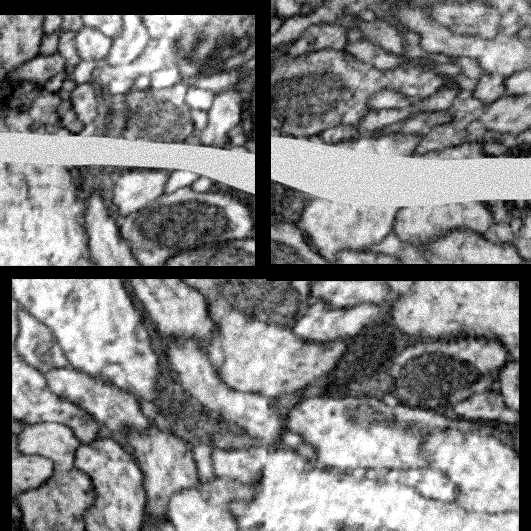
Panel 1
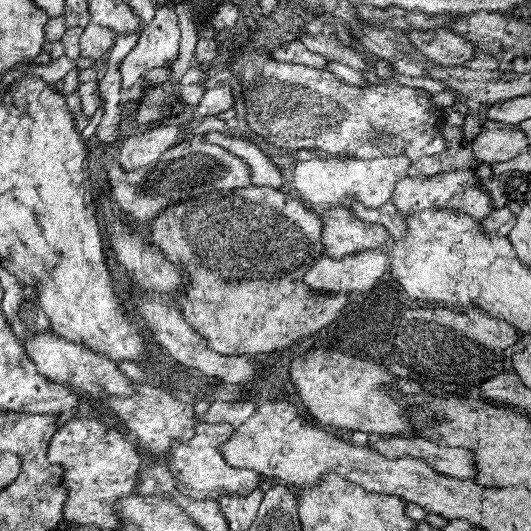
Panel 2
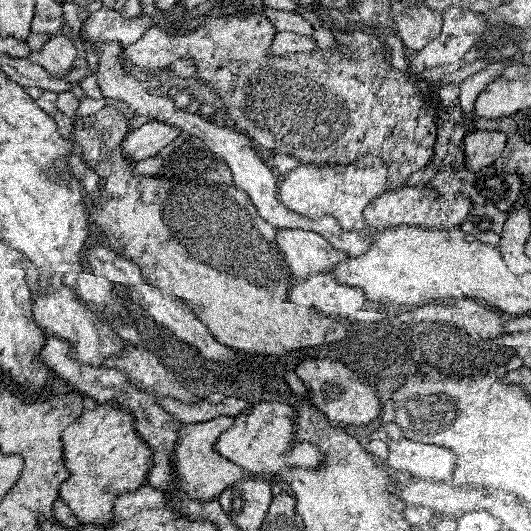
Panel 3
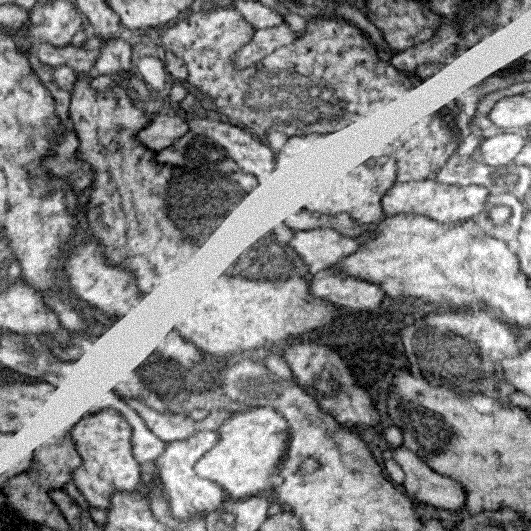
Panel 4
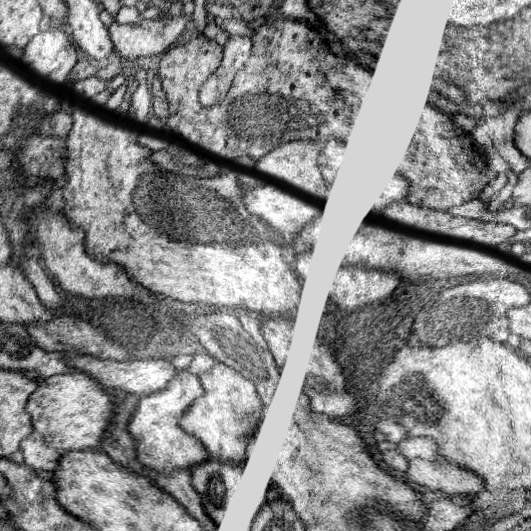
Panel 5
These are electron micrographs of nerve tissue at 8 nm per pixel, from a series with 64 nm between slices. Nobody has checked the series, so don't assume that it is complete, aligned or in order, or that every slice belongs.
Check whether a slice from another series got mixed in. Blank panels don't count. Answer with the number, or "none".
none

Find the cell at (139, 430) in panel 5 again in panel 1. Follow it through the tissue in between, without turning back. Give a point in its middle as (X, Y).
(206, 529)

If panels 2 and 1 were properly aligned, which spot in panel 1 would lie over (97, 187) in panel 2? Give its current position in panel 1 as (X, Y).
(93, 222)

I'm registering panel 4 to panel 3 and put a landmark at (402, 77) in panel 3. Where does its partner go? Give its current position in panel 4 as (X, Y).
(392, 73)

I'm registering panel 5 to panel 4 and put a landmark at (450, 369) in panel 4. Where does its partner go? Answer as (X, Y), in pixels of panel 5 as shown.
(459, 326)

